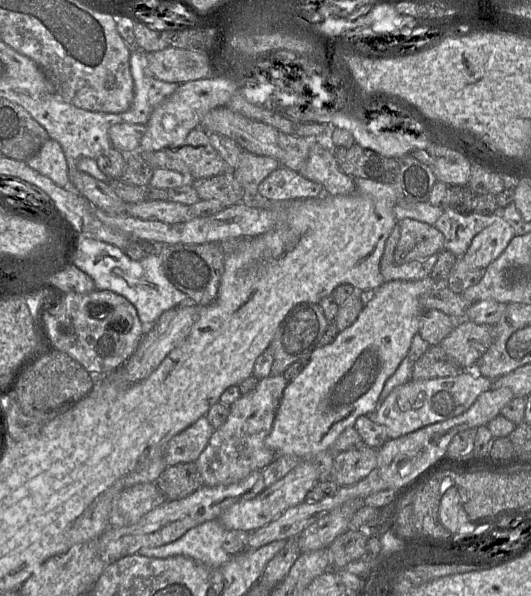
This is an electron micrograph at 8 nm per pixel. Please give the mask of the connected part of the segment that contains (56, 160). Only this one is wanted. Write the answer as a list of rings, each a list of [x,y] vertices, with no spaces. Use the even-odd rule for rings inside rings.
[[[53,139],[47,140],[36,154],[26,160],[26,163],[60,187],[64,187],[70,180],[63,149]]]

